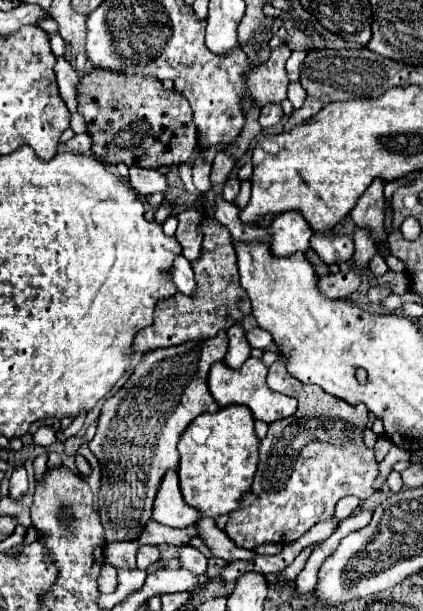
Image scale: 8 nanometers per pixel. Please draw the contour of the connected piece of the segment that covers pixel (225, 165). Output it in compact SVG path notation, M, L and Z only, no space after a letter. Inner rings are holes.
M217 152L215 160L213 160L213 166L211 166L211 174L209 174L209 182L211 186L219 186L227 176L229 172L237 166L237 160L233 160L227 152Z

